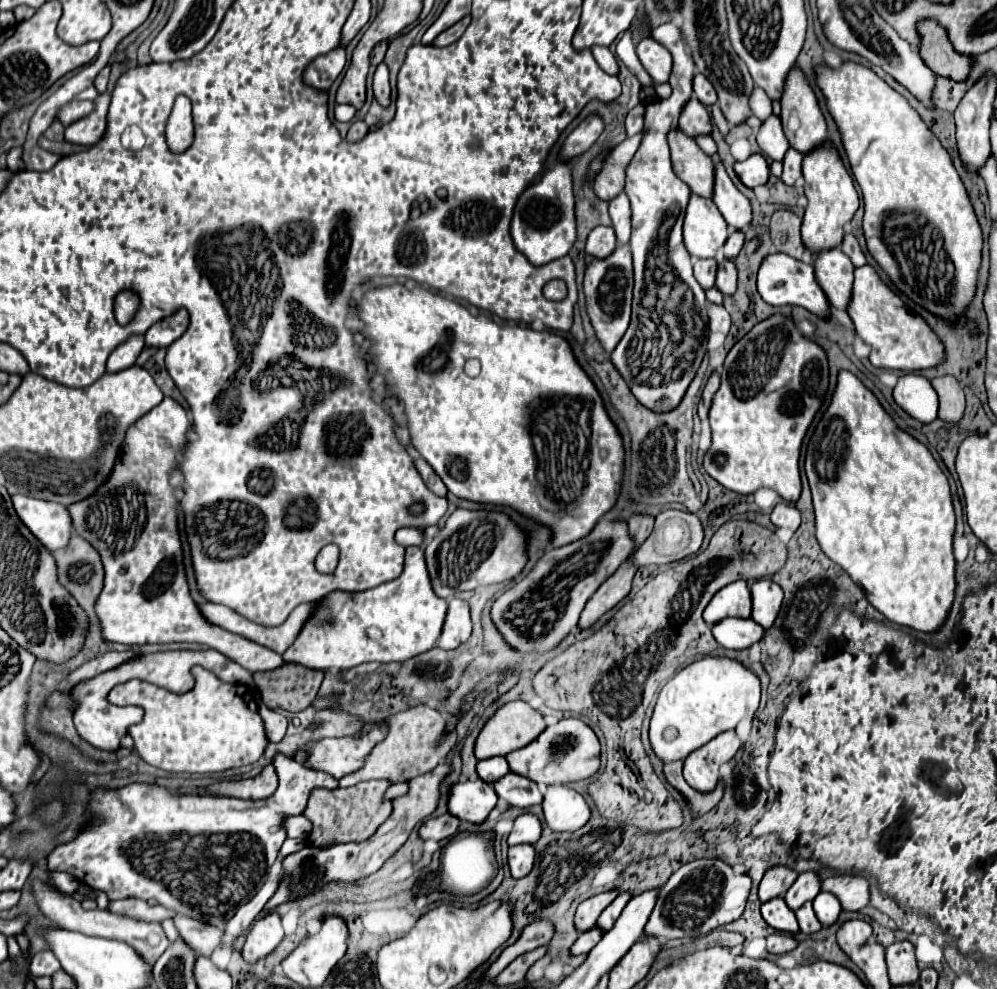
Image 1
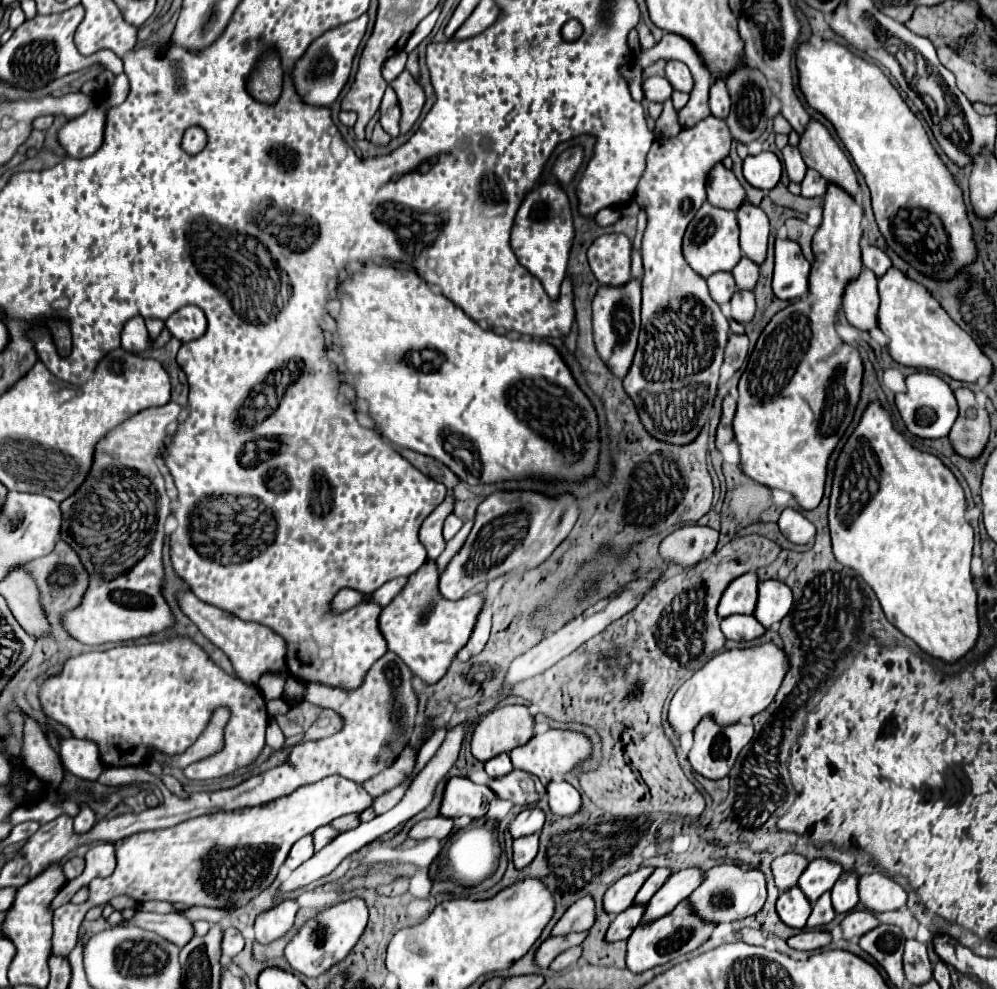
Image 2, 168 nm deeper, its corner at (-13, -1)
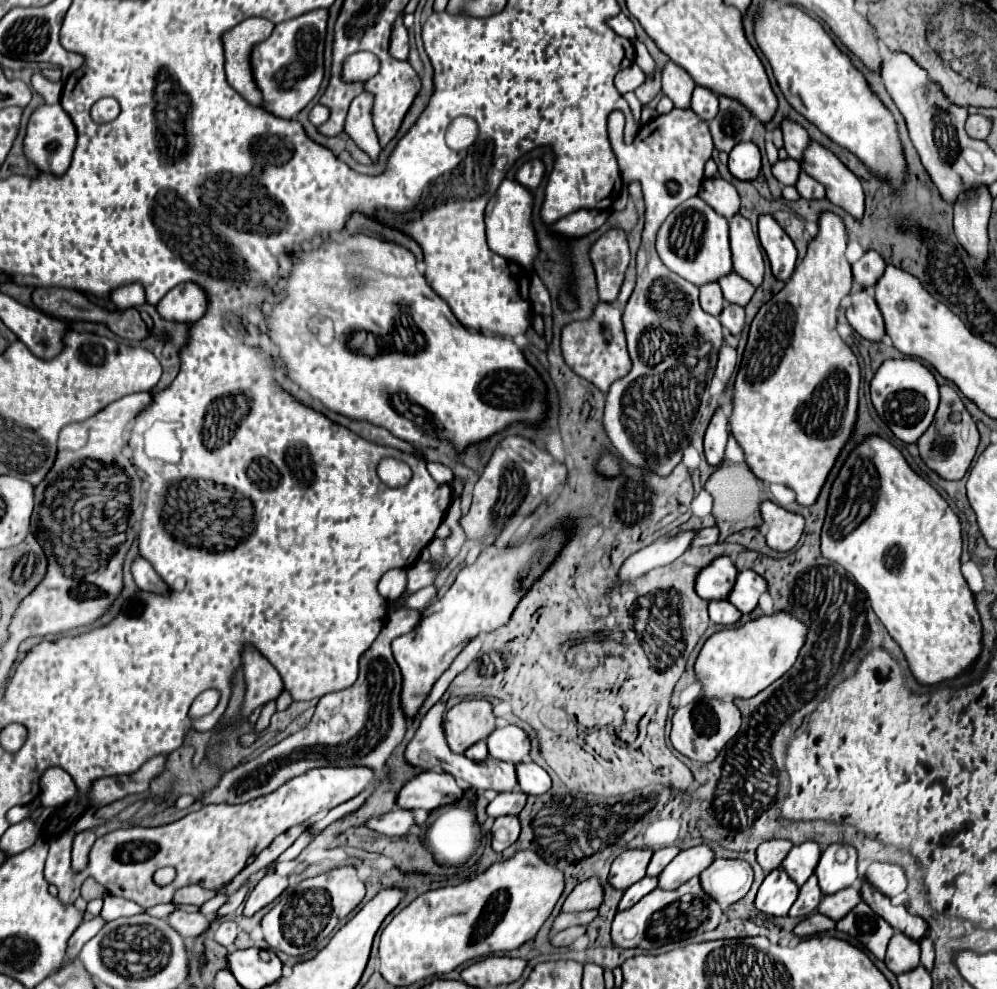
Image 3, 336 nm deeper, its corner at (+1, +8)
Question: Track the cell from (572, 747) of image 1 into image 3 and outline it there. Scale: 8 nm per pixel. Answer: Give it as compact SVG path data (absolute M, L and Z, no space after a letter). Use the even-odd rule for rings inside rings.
M505 725L495 729L487 737L487 749L491 757L513 765L529 759L529 739L525 731L517 725Z

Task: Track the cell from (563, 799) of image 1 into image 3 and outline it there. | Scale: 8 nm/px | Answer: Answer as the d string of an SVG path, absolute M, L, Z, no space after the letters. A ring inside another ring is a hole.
M527 761L527 763L517 763L517 783L523 793L531 795L541 795L551 787L551 777L545 769L541 769L537 763Z

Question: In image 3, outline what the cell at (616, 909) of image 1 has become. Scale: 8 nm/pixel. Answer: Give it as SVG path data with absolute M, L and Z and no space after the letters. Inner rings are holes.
M675 845L655 851L655 855L653 855L653 859L651 859L649 867L647 867L647 875L655 875L655 877L657 877L657 875L673 861L673 857L675 857L679 851L681 851L681 849L675 847Z

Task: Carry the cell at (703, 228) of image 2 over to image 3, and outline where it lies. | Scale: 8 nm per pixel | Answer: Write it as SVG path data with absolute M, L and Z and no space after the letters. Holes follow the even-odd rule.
M697 195L681 203L665 219L665 223L657 233L657 253L671 271L675 271L677 275L691 281L697 287L719 281L721 277L733 271L727 219L721 219L721 215L717 215Z

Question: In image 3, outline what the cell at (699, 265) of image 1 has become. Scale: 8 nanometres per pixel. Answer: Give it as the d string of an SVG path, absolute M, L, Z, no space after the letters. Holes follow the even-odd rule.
M709 283L709 287L701 287L701 307L713 315L713 317L719 317L723 307L725 307L725 299L723 299L723 293L719 289L717 283Z

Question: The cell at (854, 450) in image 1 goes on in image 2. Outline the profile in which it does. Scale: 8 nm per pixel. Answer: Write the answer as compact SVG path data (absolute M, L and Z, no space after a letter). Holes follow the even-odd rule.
M879 400L867 404L857 428L845 440L835 460L829 500L833 554L873 588L887 620L915 640L921 650L945 662L955 662L967 654L979 636L979 618L977 594L969 572L973 528L965 518L963 488L937 456L913 448L893 428L891 416Z

